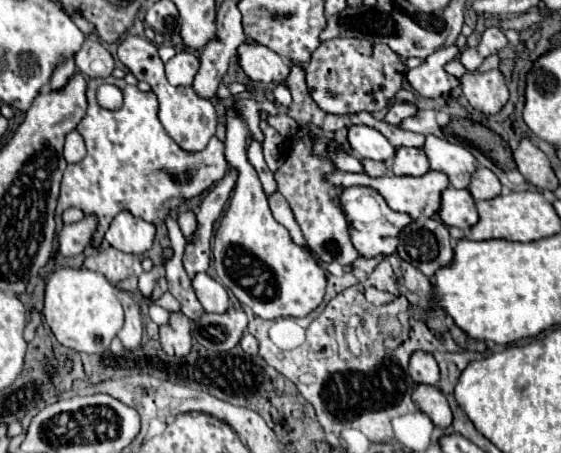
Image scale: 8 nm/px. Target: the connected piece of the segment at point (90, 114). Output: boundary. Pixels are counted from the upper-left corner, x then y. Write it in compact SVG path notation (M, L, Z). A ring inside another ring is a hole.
M105 77L89 79L87 83L87 113L77 125L77 131L85 139L87 155L83 161L67 167L57 213L61 215L67 207L79 207L85 215L95 213L99 217L99 229L93 245L103 241L105 229L121 209L129 209L147 223L161 223L181 201L201 195L229 169L225 145L217 137L201 153L185 153L177 147L159 123L157 105L155 93L143 93L135 85L127 85L125 79ZM101 83L113 83L123 91L125 103L119 111L107 111L97 105L95 89Z

